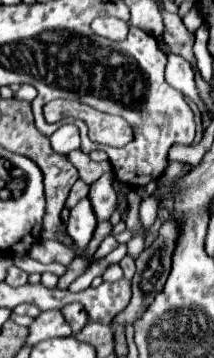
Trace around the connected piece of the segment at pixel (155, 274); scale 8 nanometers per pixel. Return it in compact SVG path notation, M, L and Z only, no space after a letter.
M174 220L170 222L164 222L158 236L154 238L154 242L138 256L136 260L136 274L132 278L132 300L130 300L130 306L116 314L112 324L118 324L118 326L130 326L134 324L138 318L142 318L142 314L146 312L146 306L150 306L150 302L154 302L156 294L162 292L164 284L166 284L166 278L170 274L170 262L172 262L172 252L174 252L174 246L176 246L176 238L178 238L178 226Z

